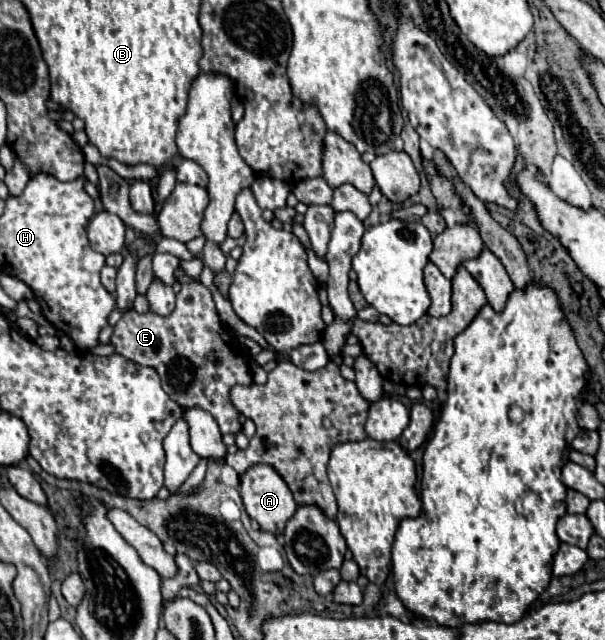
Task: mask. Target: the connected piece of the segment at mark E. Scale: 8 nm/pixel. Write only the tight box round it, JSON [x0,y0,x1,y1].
[110,280,252,434]

